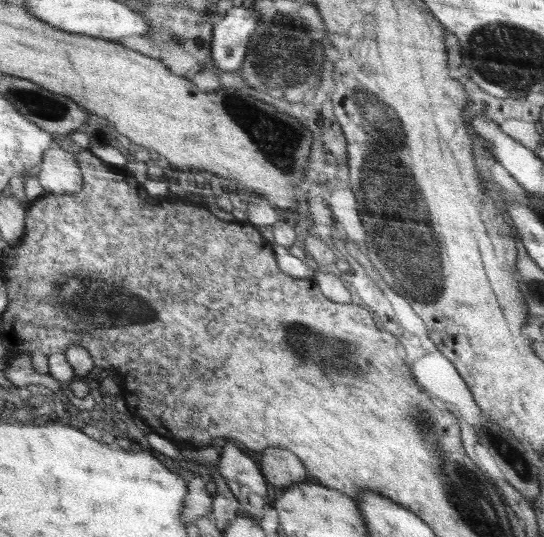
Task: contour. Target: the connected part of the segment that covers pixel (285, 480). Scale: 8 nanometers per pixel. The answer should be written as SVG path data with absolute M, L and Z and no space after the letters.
M281 446L262 451L260 471L277 492L301 484L307 478L305 464L298 455Z

